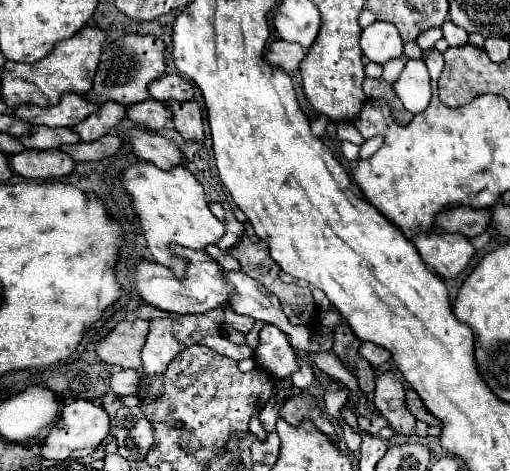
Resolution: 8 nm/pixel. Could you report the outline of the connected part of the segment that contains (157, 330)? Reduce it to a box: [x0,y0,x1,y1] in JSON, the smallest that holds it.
[142,305,252,375]

